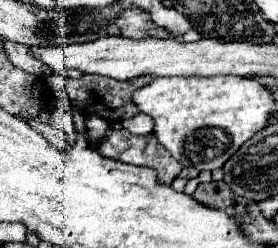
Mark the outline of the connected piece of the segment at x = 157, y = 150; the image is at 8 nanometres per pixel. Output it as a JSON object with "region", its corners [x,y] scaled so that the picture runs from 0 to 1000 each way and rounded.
{"region":[[[388,524],[367,565],[338,581],[345,613],[482,669],[532,669],[568,694],[568,734],[612,750],[647,702],[655,669],[604,621],[604,605],[561,565],[554,540],[482,548],[460,524]]]}

